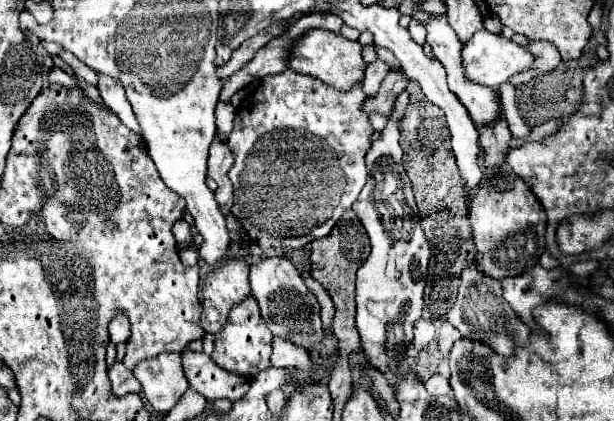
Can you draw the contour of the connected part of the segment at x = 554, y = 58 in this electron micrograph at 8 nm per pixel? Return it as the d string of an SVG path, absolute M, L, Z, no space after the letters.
M536 40L536 42L530 42L526 46L526 50L534 56L534 62L528 70L516 74L510 78L510 82L514 86L520 86L520 84L526 84L528 80L544 74L544 72L550 72L552 68L556 68L556 64L560 64L560 54L556 50L554 44L548 44L546 40Z

